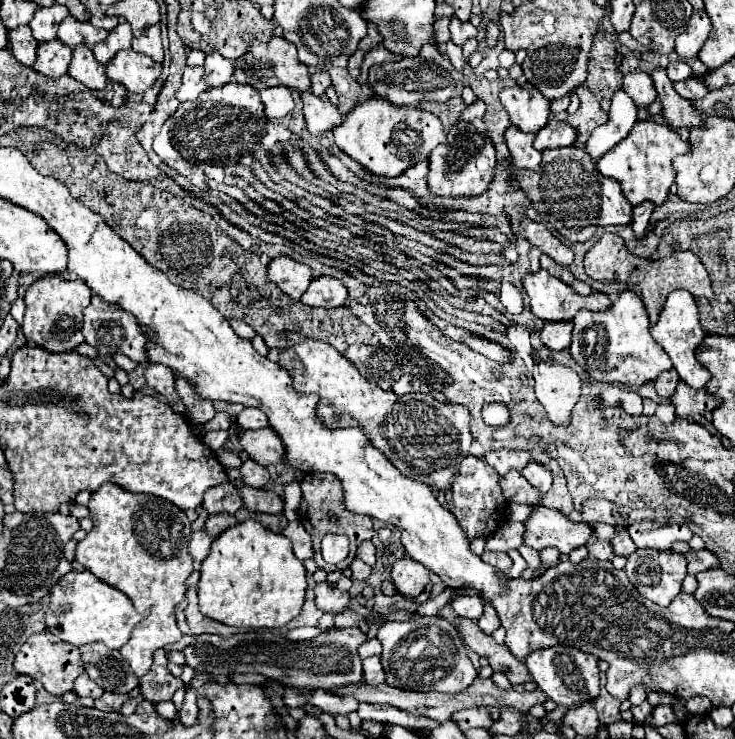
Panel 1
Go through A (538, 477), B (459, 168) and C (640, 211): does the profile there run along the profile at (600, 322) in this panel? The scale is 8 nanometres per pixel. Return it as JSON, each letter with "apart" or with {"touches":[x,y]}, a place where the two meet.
{"A":"apart","B":"apart","C":"apart"}

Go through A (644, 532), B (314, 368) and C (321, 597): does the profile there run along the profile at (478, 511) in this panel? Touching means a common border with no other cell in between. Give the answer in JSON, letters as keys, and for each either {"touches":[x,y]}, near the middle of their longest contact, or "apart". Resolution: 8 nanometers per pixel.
{"A":"apart","B":{"touches":[455,472]},"C":"apart"}

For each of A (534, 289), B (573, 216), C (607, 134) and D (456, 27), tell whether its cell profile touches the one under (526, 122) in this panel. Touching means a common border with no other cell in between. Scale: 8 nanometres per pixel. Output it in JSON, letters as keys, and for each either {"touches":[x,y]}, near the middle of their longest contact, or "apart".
{"A":"apart","B":{"touches":[522,130]},"C":"apart","D":"apart"}

